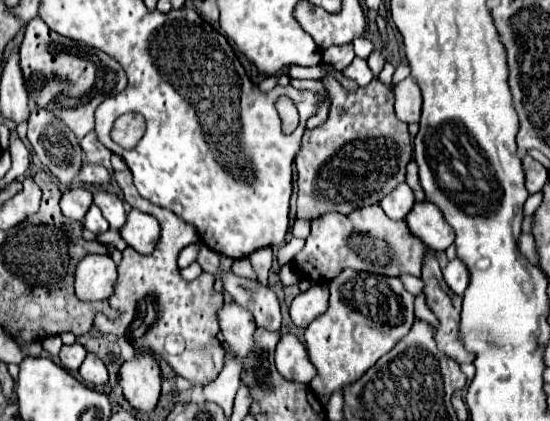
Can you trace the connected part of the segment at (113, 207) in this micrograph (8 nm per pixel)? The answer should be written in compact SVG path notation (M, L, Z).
M96 190L94 192L94 204L100 206L102 216L108 220L112 230L118 230L124 224L124 220L126 220L124 202L116 194L110 194L106 190Z

